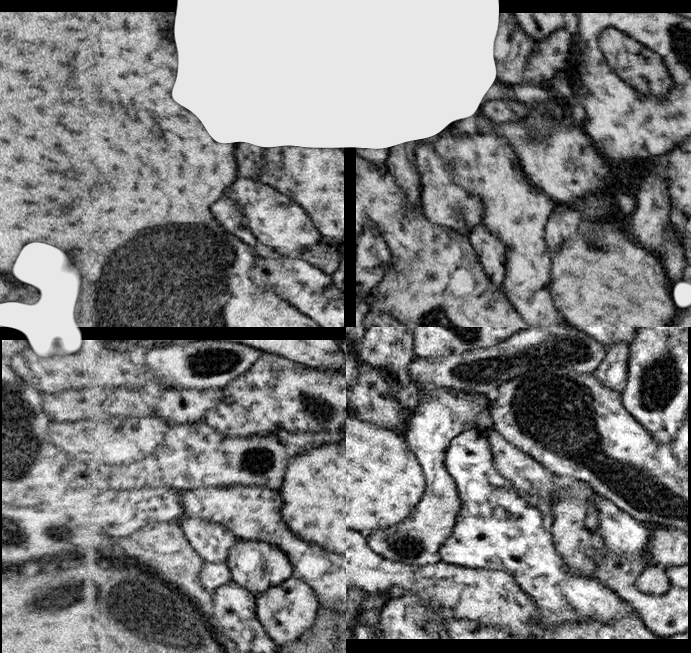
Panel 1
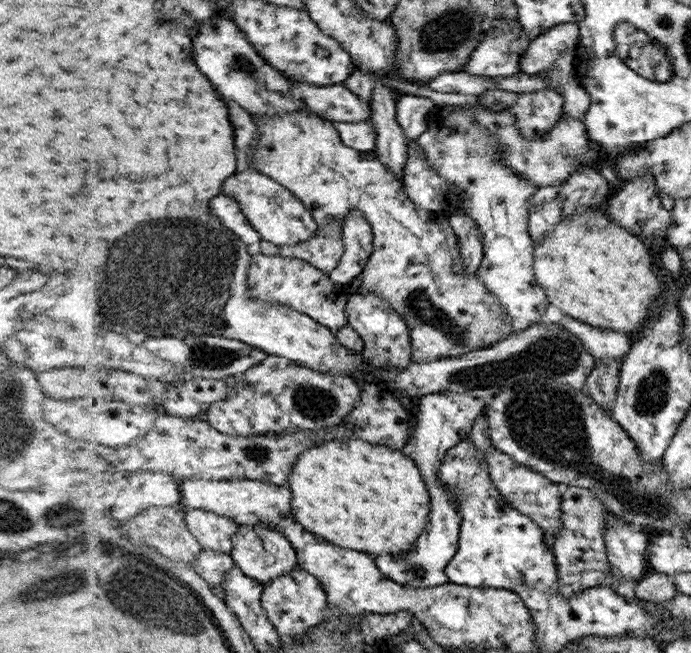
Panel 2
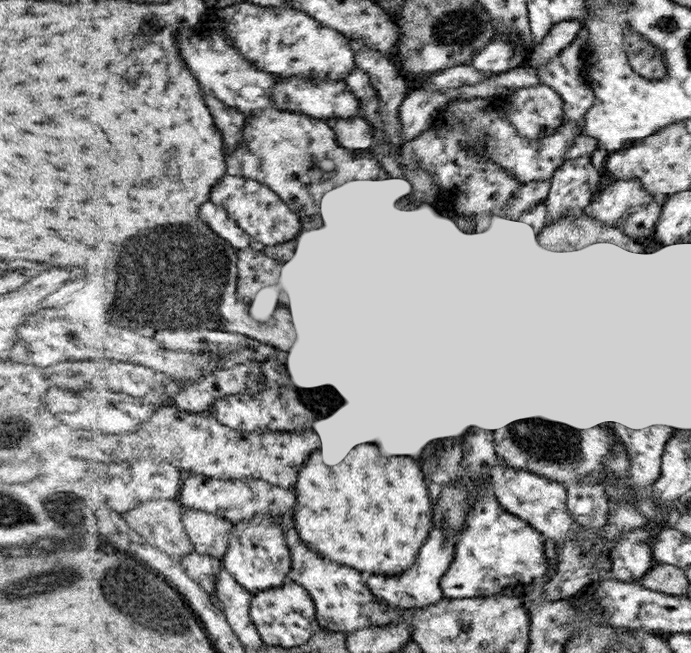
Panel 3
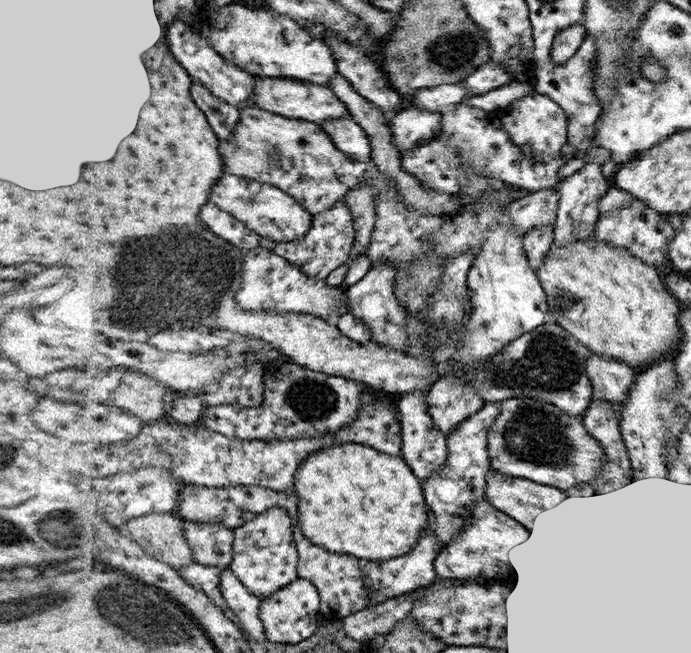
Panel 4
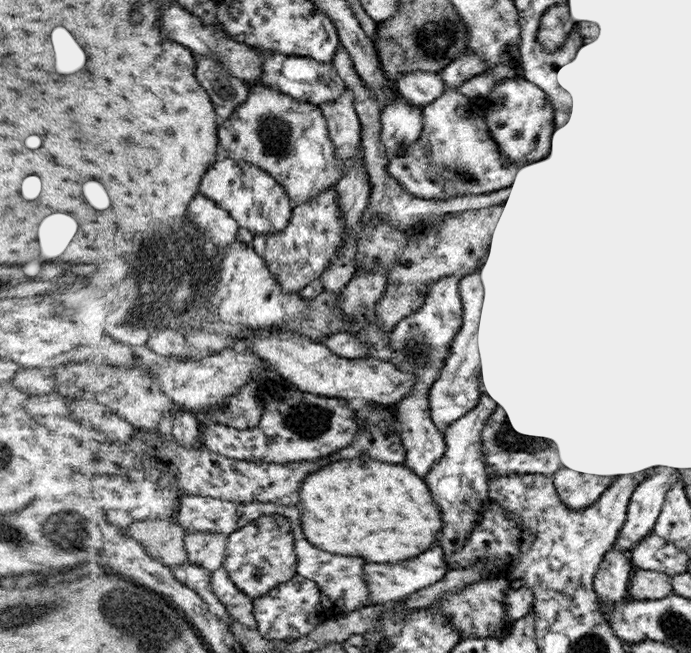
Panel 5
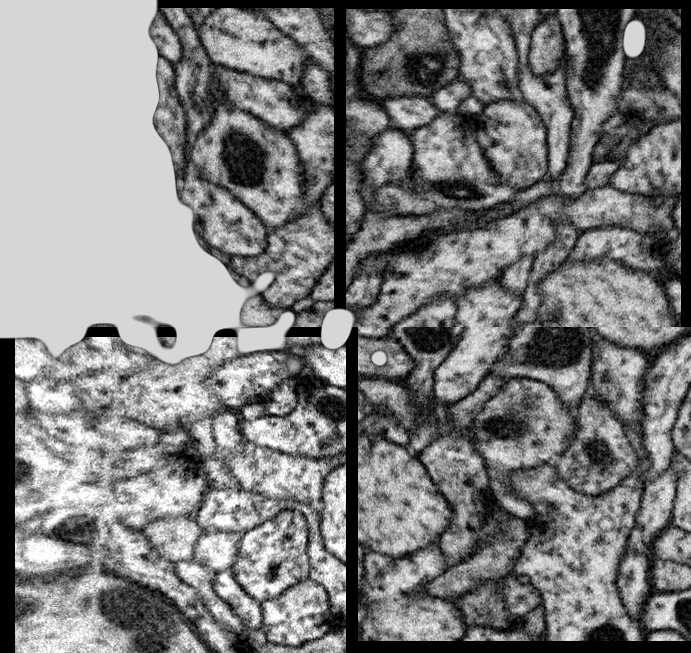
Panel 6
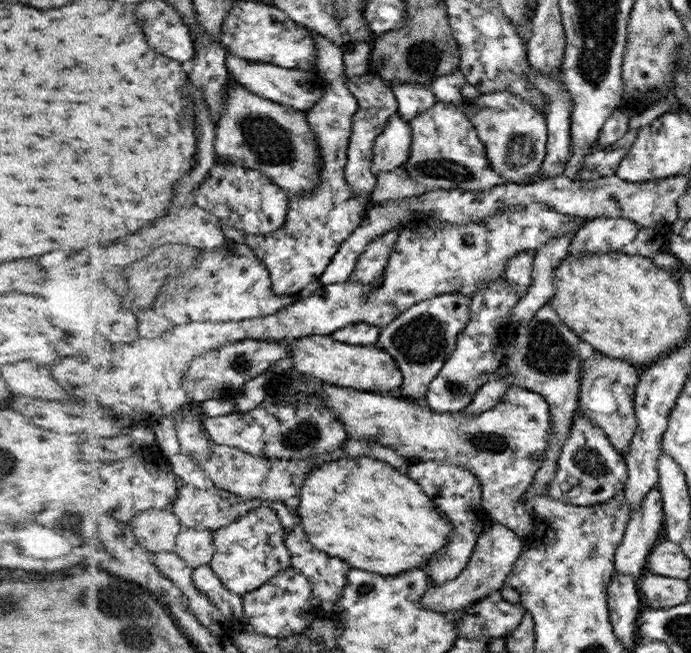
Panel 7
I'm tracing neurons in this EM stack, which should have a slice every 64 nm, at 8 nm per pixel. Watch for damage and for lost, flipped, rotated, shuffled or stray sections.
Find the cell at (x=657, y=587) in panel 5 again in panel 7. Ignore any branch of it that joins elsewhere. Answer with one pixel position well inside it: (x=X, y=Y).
(x=660, y=592)

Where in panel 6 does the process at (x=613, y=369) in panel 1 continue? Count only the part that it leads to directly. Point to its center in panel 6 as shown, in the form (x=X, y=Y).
(x=601, y=457)

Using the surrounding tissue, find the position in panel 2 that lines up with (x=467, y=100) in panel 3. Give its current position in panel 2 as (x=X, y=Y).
(x=457, y=107)

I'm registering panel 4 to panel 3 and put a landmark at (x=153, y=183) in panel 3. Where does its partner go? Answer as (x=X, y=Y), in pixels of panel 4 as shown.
(x=154, y=182)

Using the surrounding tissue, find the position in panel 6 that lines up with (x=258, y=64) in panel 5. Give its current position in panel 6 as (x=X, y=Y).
(x=230, y=85)

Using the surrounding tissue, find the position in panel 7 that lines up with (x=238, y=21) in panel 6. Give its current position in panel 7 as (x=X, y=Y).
(x=258, y=15)

